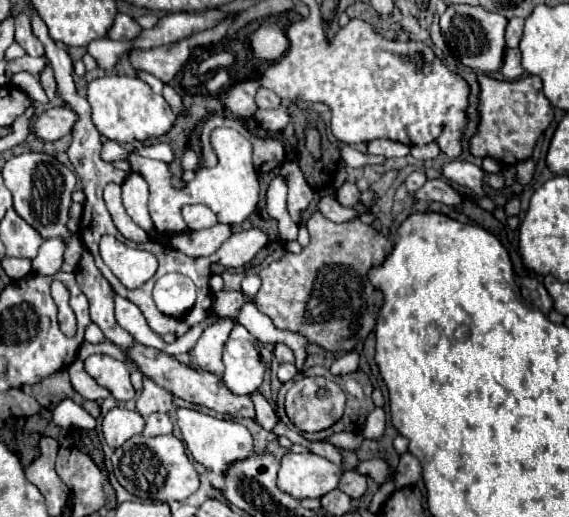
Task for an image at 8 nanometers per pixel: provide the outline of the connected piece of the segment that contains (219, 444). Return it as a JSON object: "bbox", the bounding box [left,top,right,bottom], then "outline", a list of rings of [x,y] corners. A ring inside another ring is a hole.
{"bbox":[175,407,253,475],"outline":[[[179,407],[175,413],[177,425],[181,429],[183,441],[187,445],[187,449],[191,451],[191,455],[195,457],[195,461],[199,461],[203,467],[213,469],[215,473],[223,475],[225,469],[237,461],[237,459],[245,459],[253,453],[253,439],[251,433],[247,431],[245,425],[237,423],[237,421],[227,421],[227,419],[217,419],[193,409],[185,409]]]}

